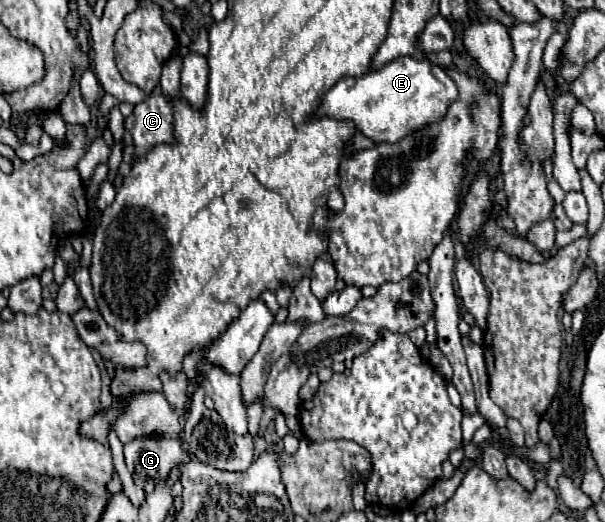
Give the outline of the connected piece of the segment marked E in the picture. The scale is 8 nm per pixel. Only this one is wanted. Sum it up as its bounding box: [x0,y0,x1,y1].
[316,56,458,142]

